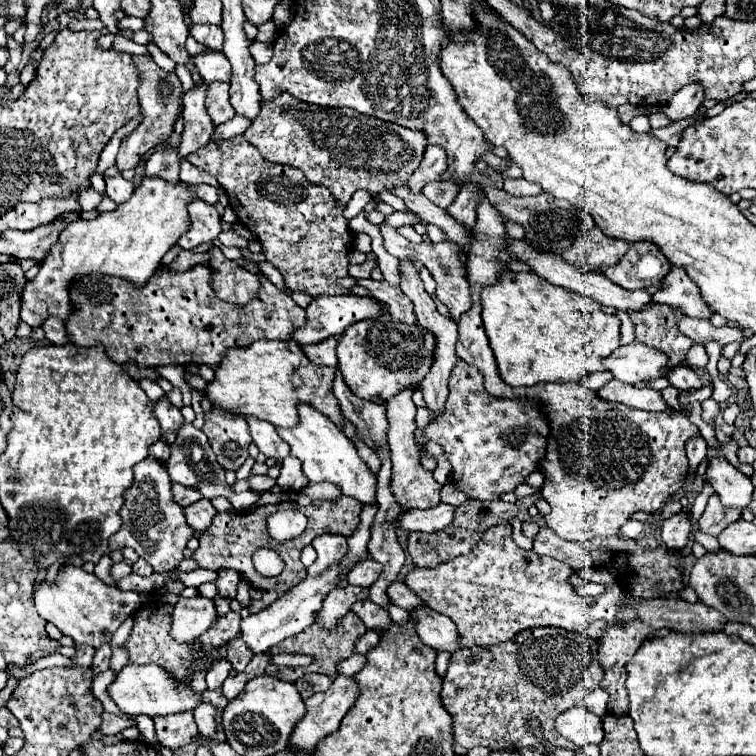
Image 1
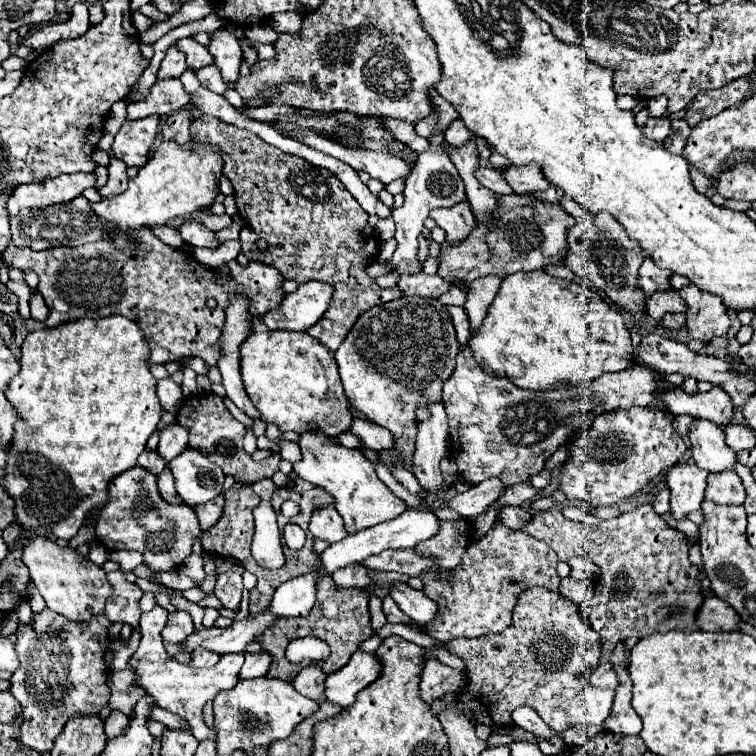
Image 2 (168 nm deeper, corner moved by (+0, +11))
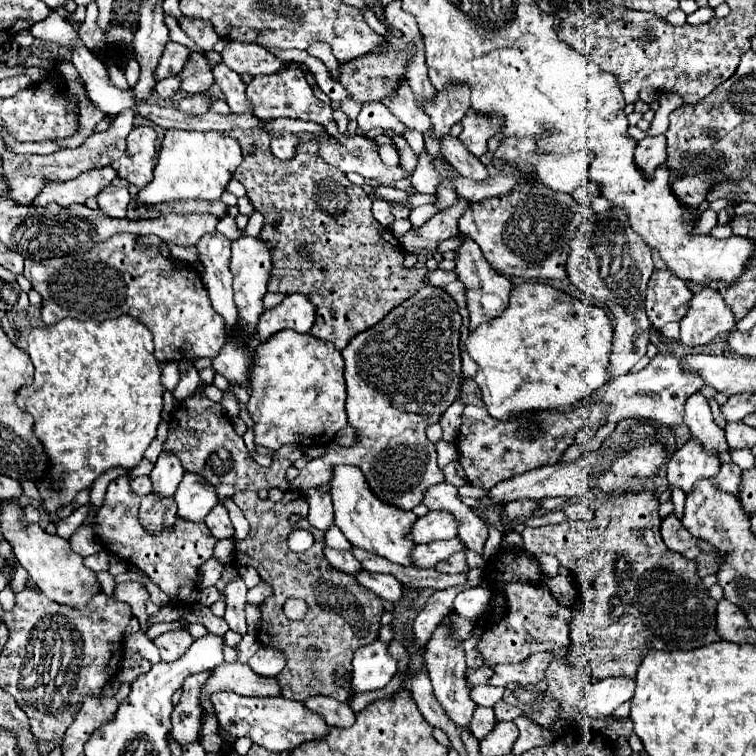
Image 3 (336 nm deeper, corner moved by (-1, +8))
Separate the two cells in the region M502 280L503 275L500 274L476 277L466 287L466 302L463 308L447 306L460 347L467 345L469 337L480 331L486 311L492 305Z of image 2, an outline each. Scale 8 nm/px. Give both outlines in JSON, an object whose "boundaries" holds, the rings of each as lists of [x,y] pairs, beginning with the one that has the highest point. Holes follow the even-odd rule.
{"boundaries":[[[[500,274],[476,277],[466,287],[466,302],[464,302],[463,309],[466,311],[471,336],[480,331],[486,311],[492,305],[502,280],[503,275]]],[[[447,306],[448,315],[457,334],[457,339],[460,347],[467,345],[470,335],[470,326],[466,311],[461,306]]]]}

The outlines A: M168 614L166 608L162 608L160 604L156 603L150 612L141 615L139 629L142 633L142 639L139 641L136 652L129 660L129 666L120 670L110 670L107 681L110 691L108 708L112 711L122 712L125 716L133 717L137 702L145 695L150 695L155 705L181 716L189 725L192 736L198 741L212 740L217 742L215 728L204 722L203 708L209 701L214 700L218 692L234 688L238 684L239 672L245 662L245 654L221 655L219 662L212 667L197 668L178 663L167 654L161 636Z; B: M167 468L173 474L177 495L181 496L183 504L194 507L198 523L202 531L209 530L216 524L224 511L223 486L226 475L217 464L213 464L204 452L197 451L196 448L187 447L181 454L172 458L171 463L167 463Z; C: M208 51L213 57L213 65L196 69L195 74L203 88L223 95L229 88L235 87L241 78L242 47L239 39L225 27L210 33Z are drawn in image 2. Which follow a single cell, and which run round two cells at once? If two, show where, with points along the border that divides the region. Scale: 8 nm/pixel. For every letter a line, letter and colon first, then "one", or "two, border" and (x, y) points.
A: two, border (129, 665), (134, 672), (134, 682), (146, 694)
B: two, border (222, 493), (198, 503), (194, 507)
C: two, border (213, 65), (219, 69), (221, 79), (229, 87)

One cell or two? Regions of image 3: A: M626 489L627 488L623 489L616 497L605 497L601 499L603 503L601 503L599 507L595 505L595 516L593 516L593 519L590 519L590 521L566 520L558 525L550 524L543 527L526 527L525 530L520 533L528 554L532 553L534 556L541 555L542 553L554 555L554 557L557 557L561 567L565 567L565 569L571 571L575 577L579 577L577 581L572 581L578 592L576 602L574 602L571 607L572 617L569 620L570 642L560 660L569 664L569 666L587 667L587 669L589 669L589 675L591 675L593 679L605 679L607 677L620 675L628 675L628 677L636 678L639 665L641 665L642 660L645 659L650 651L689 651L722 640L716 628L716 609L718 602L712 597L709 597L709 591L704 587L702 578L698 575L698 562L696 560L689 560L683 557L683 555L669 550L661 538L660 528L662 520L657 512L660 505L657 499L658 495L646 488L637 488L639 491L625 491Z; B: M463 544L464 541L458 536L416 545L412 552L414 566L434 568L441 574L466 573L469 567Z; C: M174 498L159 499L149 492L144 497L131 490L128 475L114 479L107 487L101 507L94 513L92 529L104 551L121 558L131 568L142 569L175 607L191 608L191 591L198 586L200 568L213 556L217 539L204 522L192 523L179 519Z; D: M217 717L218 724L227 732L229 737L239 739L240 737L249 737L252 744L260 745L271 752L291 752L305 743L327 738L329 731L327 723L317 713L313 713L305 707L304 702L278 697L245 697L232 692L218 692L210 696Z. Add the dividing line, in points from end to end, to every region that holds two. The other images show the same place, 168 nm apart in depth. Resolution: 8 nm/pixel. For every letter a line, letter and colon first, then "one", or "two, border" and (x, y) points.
A: one
B: two, border (462, 552), (454, 552), (440, 561), (434, 568)
C: two, border (140, 497), (138, 519), (151, 533), (171, 530), (177, 516)
D: one

